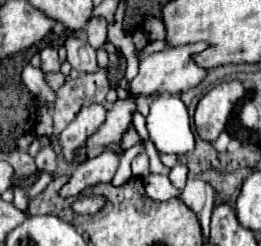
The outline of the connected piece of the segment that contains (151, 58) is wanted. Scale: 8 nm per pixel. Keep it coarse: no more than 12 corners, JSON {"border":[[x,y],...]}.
{"border":[[207,43],[167,47],[139,63],[131,91],[185,93],[205,79]]}

